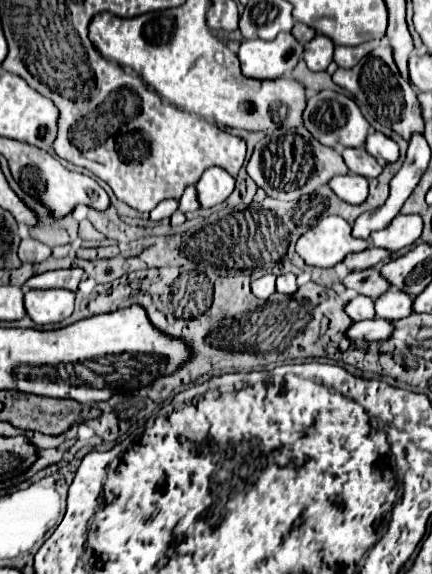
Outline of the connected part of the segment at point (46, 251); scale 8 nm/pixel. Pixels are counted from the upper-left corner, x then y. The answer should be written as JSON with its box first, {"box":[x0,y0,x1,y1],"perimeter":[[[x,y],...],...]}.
{"box":[18,238,52,262],"perimeter":[[[24,238],[20,242],[18,256],[22,262],[42,262],[42,260],[50,258],[50,254],[52,254],[52,250],[34,238]]]}

